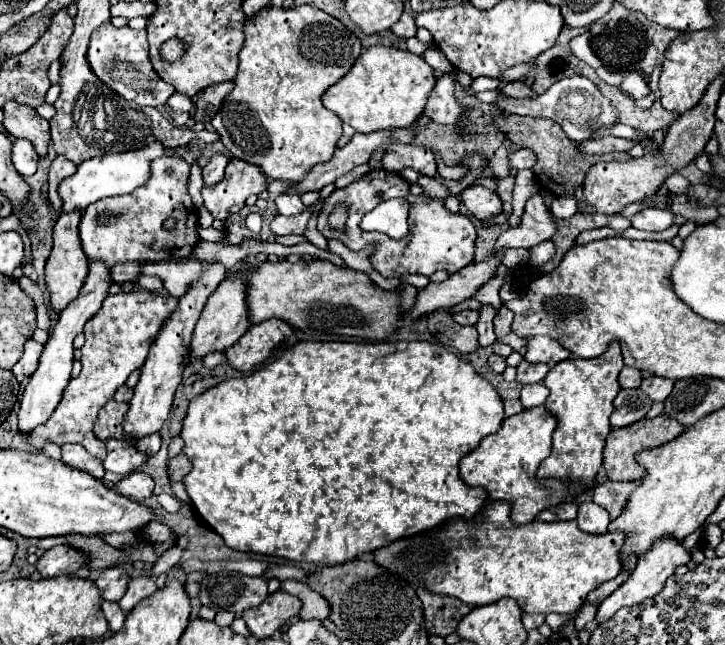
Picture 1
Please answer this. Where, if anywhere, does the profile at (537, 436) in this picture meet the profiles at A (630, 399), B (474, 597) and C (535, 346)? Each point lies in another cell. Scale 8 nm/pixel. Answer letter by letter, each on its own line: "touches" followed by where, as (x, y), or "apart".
A: apart
B: touches (511, 511)
C: apart

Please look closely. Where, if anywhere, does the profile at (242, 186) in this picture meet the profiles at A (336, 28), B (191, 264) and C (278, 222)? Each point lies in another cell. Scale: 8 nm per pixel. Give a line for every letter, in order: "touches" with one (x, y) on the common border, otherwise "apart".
A: touches (251, 163)
B: apart
C: apart

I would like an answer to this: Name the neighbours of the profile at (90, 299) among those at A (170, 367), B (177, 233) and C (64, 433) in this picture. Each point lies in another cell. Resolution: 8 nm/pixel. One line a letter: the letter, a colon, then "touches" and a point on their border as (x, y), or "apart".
A: apart
B: touches (103, 262)
C: touches (54, 408)

